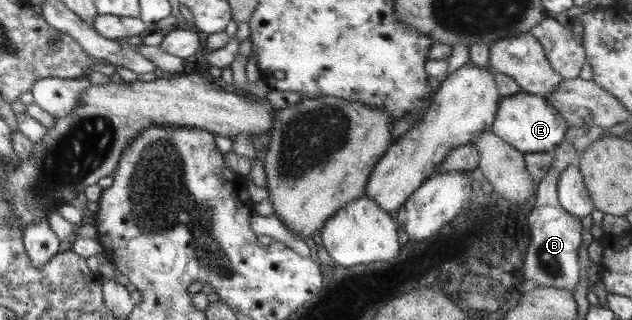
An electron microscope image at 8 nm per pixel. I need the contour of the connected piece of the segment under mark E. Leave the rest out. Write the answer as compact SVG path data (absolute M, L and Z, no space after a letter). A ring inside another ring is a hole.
M520 90L517 94L500 99L491 132L523 155L527 153L552 153L557 144L562 142L564 132L568 127L545 98Z

